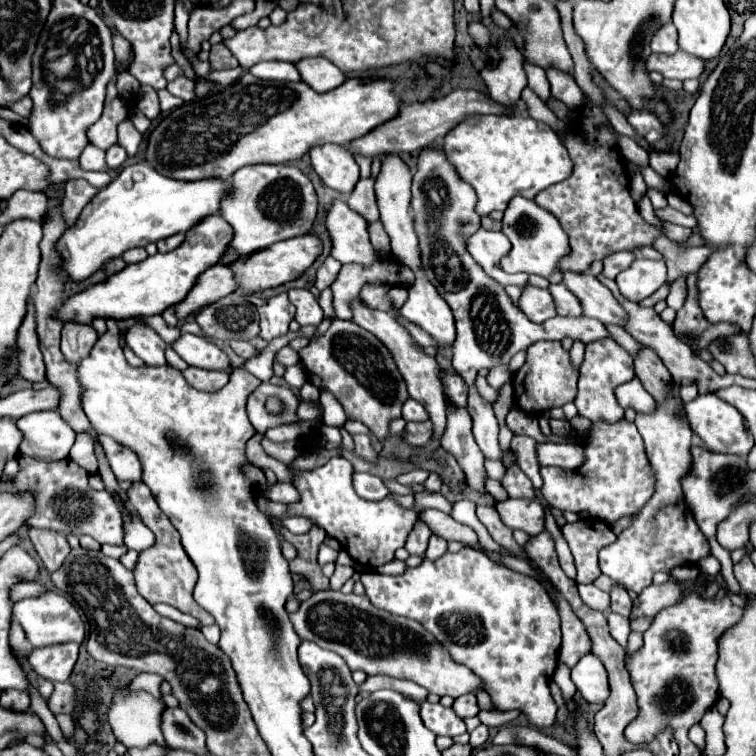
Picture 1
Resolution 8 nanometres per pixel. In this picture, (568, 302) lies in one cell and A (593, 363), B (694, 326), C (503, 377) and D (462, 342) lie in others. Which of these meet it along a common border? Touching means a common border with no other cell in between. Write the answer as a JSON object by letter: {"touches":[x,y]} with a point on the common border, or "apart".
{"A":"apart","B":"apart","C":"apart","D":{"touches":[568,315]}}

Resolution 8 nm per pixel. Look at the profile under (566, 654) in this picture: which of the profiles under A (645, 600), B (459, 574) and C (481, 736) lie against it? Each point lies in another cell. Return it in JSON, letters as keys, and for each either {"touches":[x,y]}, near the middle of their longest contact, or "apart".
{"A":"apart","B":{"touches":[559,620]},"C":"apart"}

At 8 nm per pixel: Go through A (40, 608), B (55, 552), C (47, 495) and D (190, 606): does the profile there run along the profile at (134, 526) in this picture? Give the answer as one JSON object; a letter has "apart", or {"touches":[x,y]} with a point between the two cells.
{"A":"apart","B":"apart","C":{"touches":[120,514]},"D":{"touches":[144,523]}}

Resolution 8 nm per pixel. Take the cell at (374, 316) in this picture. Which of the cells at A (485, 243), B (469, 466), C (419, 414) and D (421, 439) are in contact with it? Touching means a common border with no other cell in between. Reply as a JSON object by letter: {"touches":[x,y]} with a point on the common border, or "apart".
{"A":"apart","B":{"touches":[445,417]},"C":{"touches":[422,405]},"D":{"touches":[433,428]}}

